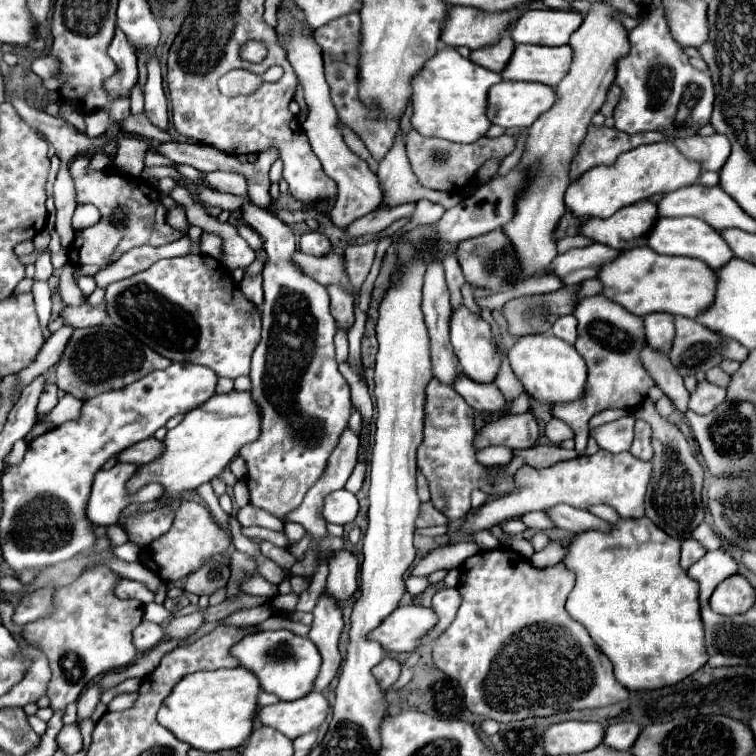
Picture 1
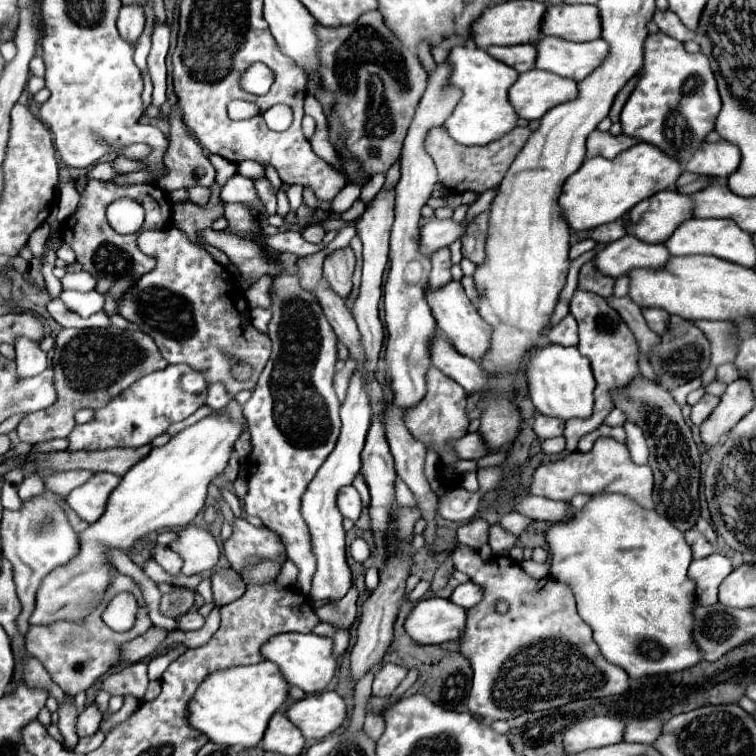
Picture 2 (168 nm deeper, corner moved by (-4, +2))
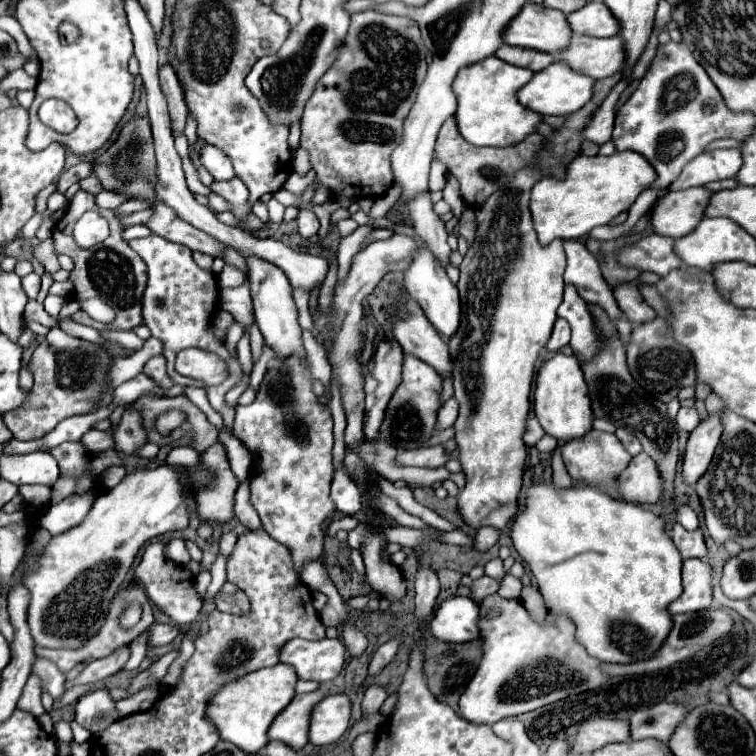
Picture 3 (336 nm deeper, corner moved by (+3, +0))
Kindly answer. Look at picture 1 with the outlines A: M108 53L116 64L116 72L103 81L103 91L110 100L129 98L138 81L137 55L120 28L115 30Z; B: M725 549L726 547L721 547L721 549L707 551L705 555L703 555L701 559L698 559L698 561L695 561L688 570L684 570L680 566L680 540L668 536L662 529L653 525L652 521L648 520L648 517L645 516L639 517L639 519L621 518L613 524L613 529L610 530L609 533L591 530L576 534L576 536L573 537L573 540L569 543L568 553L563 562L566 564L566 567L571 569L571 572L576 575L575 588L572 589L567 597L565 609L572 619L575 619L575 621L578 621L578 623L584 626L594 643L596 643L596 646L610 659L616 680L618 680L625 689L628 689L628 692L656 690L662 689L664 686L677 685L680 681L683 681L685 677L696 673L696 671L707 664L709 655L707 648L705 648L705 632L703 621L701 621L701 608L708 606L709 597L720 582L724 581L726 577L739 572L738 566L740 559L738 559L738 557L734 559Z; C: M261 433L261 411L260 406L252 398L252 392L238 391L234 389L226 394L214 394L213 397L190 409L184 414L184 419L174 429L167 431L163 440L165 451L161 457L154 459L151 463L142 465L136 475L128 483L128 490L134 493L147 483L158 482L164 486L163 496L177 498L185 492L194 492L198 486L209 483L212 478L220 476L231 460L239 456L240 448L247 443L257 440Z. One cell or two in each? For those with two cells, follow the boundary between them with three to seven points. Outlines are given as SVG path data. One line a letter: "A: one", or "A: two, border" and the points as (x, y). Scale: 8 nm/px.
A: one
B: two, border (687, 570), (686, 572), (698, 585), (698, 599), (702, 606)
C: one

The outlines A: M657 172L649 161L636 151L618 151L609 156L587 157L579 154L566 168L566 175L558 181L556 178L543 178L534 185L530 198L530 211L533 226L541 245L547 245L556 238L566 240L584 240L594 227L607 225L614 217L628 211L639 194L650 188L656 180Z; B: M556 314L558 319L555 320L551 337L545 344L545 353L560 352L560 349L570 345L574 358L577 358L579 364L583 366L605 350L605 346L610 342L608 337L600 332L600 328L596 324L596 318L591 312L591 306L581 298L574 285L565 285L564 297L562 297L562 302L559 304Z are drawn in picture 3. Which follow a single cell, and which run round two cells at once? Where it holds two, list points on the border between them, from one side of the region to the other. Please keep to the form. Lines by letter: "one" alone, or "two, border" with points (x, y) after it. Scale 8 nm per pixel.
A: one
B: two, border (558, 318), (562, 317), (569, 325), (571, 333), (570, 344)

